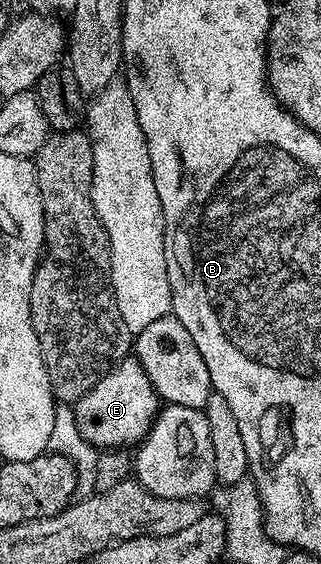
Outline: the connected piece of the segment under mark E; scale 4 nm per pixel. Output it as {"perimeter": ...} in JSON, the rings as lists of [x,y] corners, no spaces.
{"perimeter":[[[127,355],[94,384],[92,391],[73,402],[73,406],[80,435],[101,451],[137,446],[158,415],[160,398],[138,358]]]}

